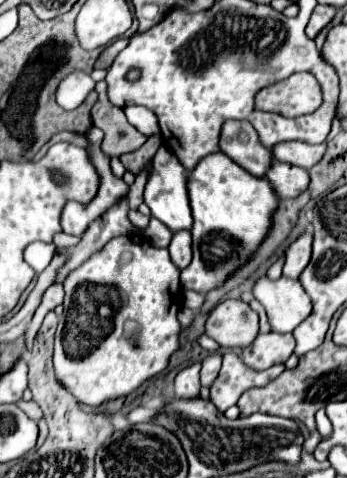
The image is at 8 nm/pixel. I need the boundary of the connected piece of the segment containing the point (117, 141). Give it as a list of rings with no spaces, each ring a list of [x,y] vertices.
[[[105,80],[96,83],[95,91],[98,99],[92,107],[92,119],[94,125],[104,131],[102,149],[110,157],[124,155],[140,149],[146,143],[146,137],[142,133],[136,133],[128,119],[124,117],[122,109],[112,107],[107,97],[107,84]]]

